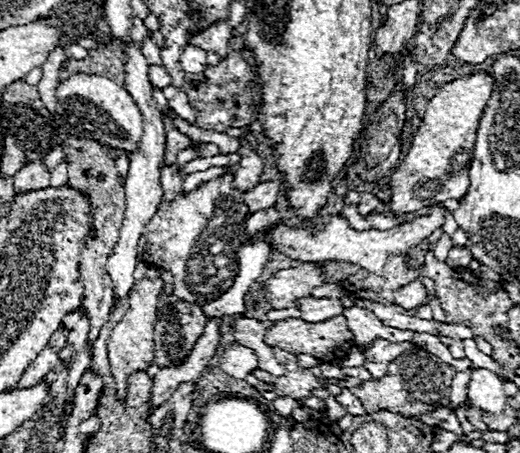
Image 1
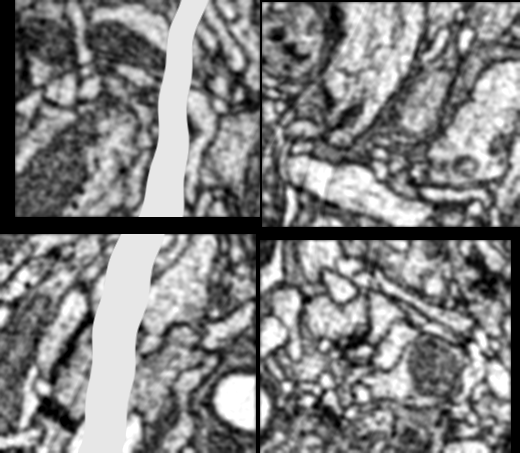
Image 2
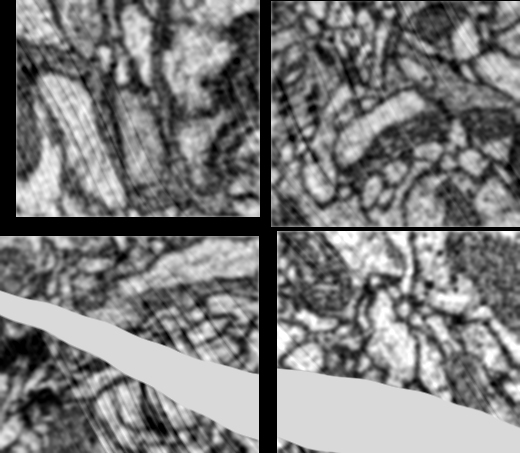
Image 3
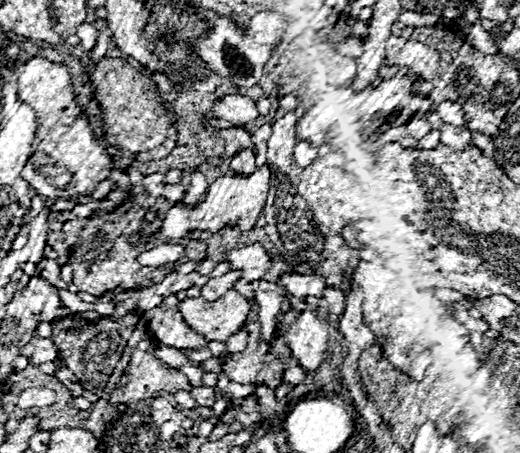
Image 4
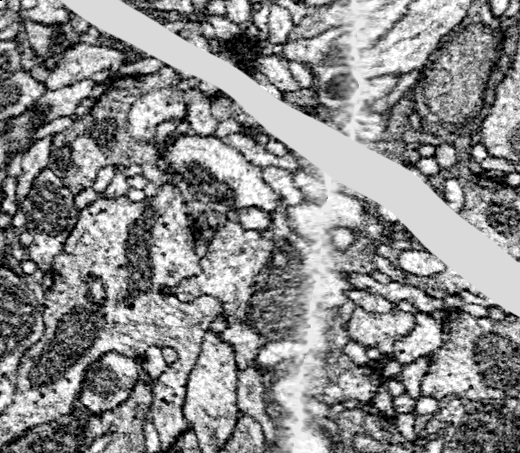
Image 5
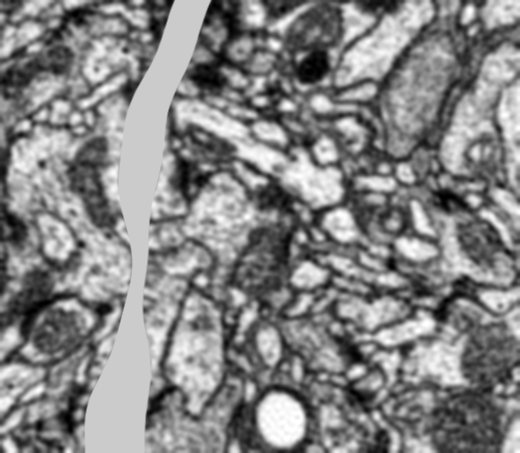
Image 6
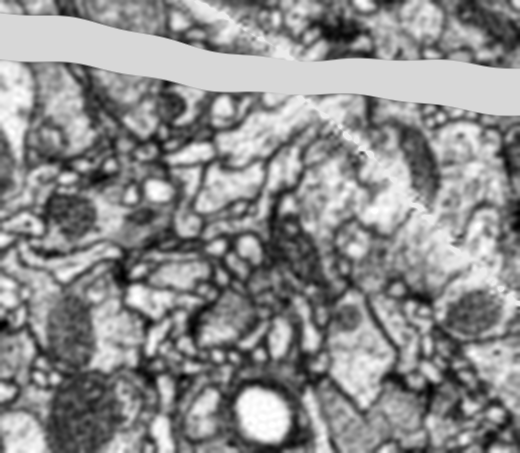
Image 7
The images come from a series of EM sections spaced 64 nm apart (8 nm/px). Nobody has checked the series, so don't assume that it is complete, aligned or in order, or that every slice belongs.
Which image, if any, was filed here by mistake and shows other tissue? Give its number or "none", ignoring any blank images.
none

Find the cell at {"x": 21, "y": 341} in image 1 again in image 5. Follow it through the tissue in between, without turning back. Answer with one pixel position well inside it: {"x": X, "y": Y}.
{"x": 129, "y": 249}

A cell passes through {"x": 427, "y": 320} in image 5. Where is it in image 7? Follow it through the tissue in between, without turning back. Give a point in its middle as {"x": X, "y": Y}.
{"x": 139, "y": 297}

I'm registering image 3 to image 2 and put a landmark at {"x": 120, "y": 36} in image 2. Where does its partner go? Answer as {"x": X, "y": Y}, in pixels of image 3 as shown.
{"x": 424, "y": 119}

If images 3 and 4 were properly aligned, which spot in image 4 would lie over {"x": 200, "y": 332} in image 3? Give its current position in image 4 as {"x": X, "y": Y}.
{"x": 211, "y": 287}

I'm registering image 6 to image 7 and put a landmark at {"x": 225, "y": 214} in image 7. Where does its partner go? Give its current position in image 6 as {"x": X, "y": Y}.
{"x": 329, "y": 247}

